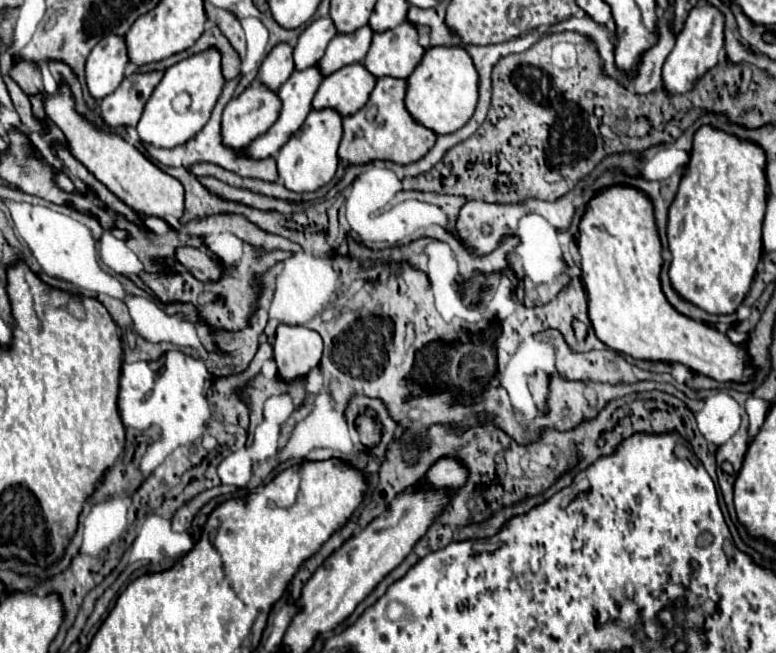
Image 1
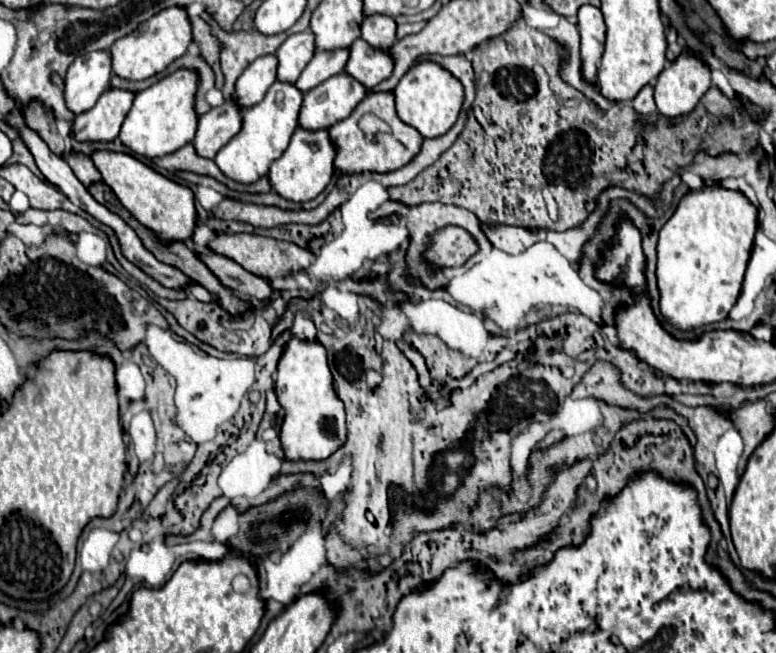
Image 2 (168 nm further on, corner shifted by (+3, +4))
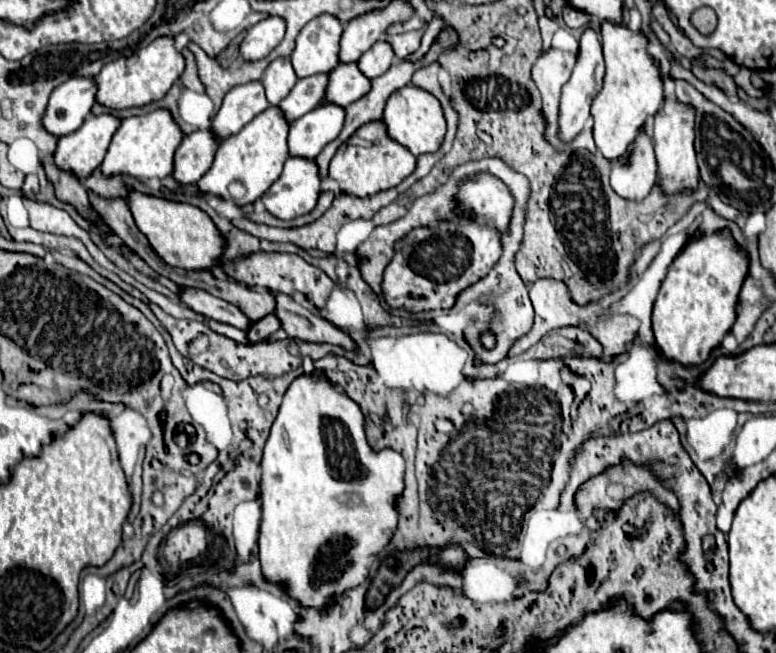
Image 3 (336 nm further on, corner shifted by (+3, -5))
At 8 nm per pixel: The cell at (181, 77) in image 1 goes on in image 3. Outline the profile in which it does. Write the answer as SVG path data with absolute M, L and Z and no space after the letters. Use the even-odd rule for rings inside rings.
M156 109L146 115L134 115L120 123L118 131L112 137L108 153L100 165L102 175L134 175L140 181L148 181L152 177L164 179L174 171L174 153L184 139L180 125L174 121L168 109Z

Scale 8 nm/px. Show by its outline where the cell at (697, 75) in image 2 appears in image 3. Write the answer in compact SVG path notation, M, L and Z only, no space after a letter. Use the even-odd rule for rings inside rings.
M666 99L662 109L654 115L652 141L658 159L658 177L666 193L678 193L682 189L694 189L698 185L698 165L694 153L694 119L694 105L682 103L678 99Z

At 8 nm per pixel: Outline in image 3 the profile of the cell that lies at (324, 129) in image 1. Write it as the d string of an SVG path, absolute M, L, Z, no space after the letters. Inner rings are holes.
M288 157L282 175L262 195L266 209L278 219L310 213L320 197L322 177L314 159Z

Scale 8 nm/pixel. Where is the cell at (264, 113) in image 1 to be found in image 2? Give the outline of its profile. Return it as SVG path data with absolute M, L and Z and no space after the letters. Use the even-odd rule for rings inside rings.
M234 100L224 102L218 108L208 110L198 118L196 136L192 140L194 150L202 158L214 158L216 152L240 132L242 126L242 108L234 104Z

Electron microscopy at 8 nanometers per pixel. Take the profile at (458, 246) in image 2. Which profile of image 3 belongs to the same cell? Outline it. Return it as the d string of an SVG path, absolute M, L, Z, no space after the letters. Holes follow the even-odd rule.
M478 175L460 187L458 199L464 211L476 213L476 223L466 219L444 221L434 229L414 229L396 243L396 255L384 271L384 295L390 307L404 307L408 311L448 309L454 305L456 295L484 277L498 261L502 249L498 231L506 229L512 213L512 197L502 181L492 175Z

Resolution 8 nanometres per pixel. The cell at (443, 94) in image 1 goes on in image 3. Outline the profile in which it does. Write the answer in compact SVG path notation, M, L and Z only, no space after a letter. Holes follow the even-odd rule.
M406 85L392 93L384 107L384 123L388 127L388 135L398 141L400 145L408 147L416 157L424 153L434 153L440 149L444 135L446 135L446 119L444 119L444 109L442 103L428 93L422 87L416 85Z

